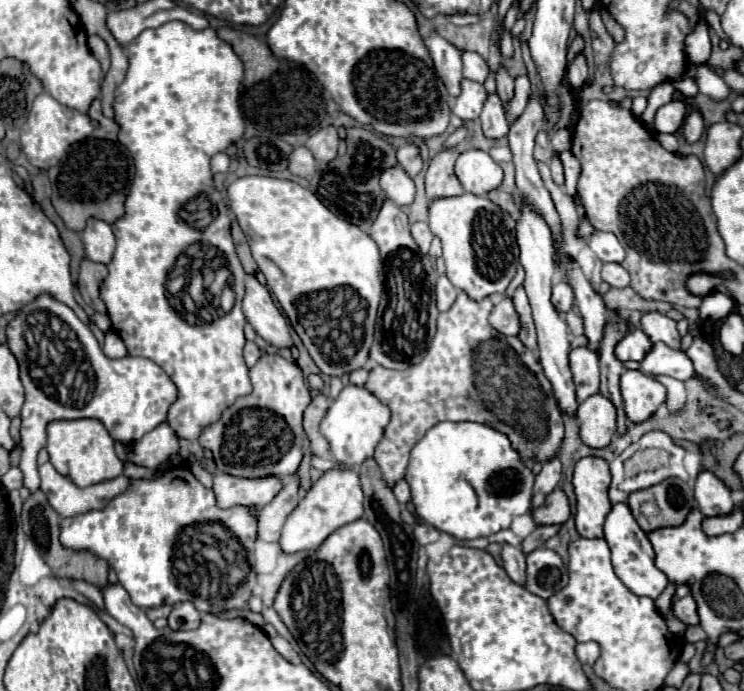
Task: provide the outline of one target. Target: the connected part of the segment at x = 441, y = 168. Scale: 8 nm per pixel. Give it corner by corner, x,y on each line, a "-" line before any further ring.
443,150
437,154
427,170
425,176
425,188
427,188
427,198
437,200
437,198
447,198
447,196
461,196
465,188
457,180
453,172
457,152
455,150

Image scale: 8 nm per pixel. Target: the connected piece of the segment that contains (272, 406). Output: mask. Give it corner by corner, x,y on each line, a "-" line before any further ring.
263,354
257,360
257,364
249,368
249,378
253,384
251,394
241,396
231,408
223,412
223,416
215,424
209,424
199,436
199,444
213,452
213,460
219,472
227,472
239,478
275,476
283,480
297,472
301,458
305,454
305,432
303,432
301,420
303,420
303,410
311,402
309,388
305,384
303,370
295,362
285,360
279,354

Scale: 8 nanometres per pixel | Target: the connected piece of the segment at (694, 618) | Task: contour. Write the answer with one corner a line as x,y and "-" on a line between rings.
687,594
685,598
679,598
673,604
673,612
675,616
685,622
685,624
699,624
699,614
697,614
697,604
695,598
691,594

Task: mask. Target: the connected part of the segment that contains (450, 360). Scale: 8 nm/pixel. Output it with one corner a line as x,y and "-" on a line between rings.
459,292
455,304
439,314
437,334
427,356
407,368
389,370
373,366
365,388
391,410
391,422
375,450
375,462
389,488
405,476
411,448
425,432
443,420
467,420
487,424
503,432
521,458
553,460
563,442
563,416
555,402
551,382
543,374
539,358
515,336
503,336
489,324
491,298
481,302

